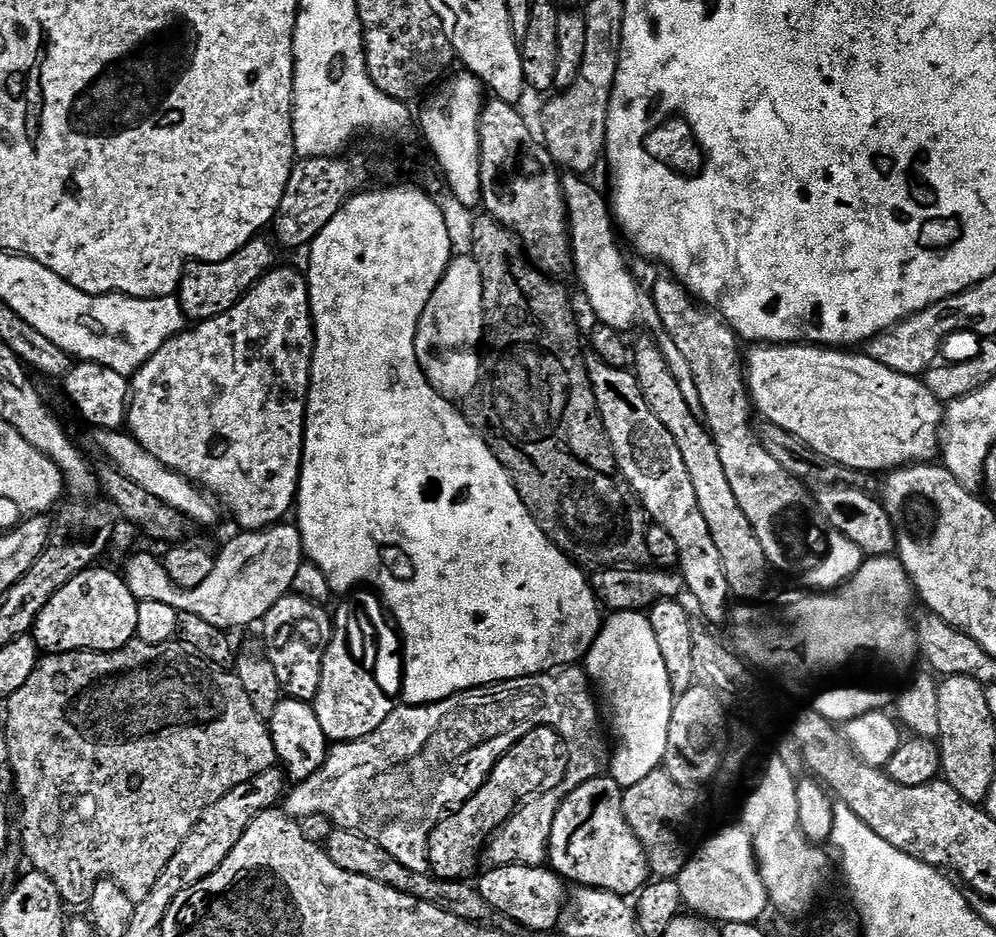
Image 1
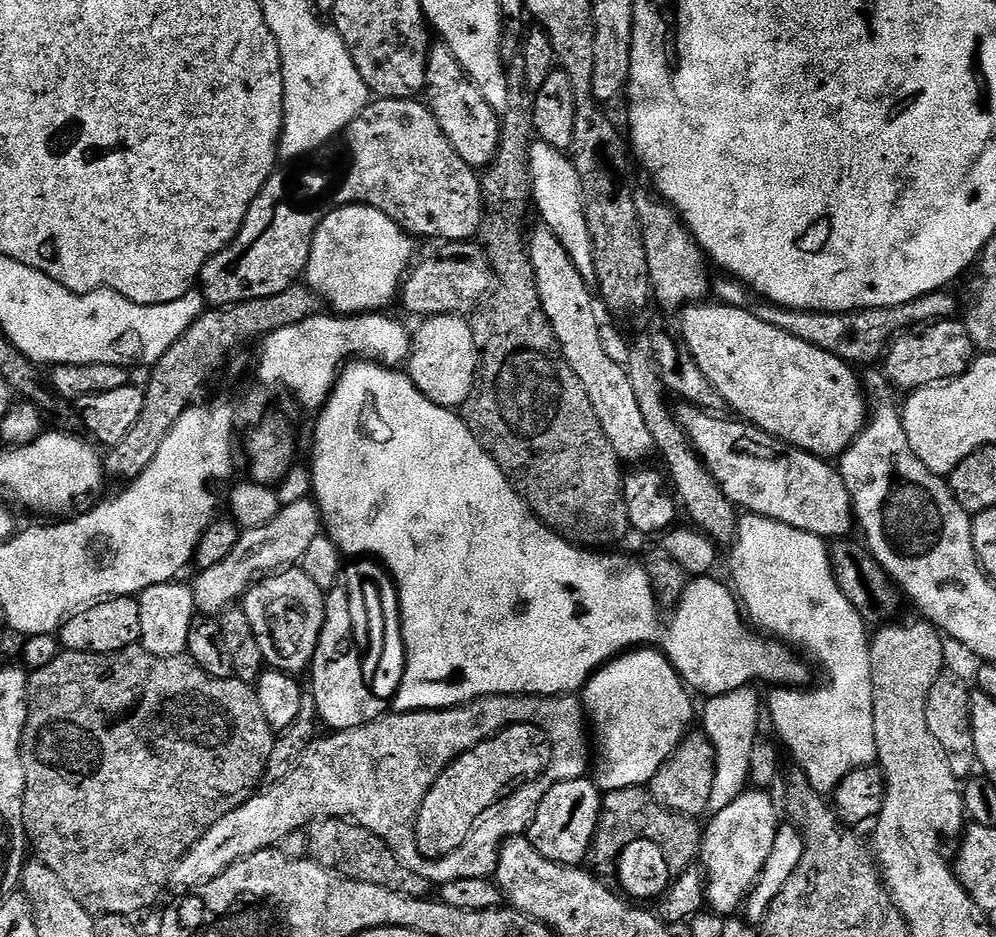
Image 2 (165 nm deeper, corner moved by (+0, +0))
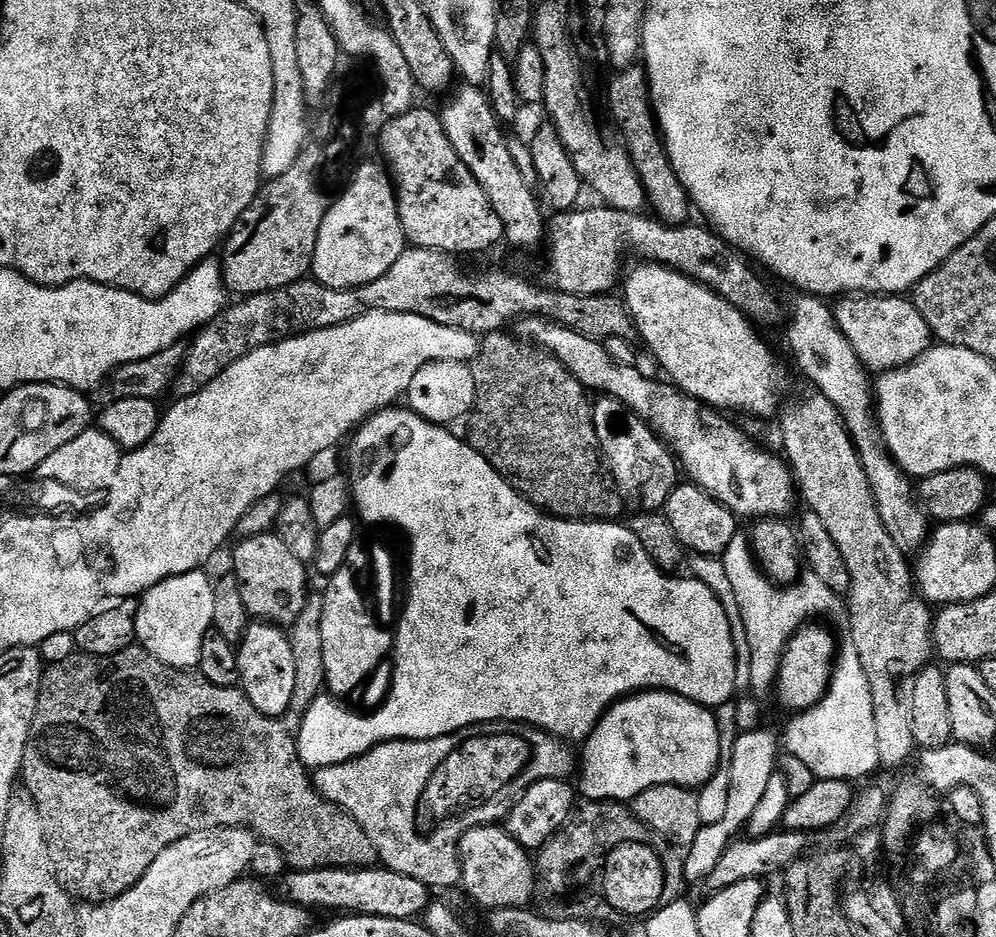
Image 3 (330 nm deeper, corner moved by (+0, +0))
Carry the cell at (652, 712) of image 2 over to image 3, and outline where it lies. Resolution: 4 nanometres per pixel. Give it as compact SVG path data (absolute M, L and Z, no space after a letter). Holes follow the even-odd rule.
M649 690L638 692L616 701L596 724L596 728L583 741L584 760L579 761L579 791L585 801L610 800L630 802L642 790L650 790L656 784L673 784L693 790L701 789L708 780L717 775L722 764L719 722L716 712L704 708L680 696L677 692Z

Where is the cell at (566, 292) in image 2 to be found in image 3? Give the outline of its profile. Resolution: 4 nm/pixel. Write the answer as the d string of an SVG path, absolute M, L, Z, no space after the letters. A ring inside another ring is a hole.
M464 84L458 88L447 97L449 100L445 102L444 109L439 109L438 112L446 130L446 138L450 138L450 146L454 146L458 158L466 162L466 170L470 170L470 174L478 178L482 190L486 190L486 198L490 198L494 214L502 218L504 240L516 248L536 248L539 244L541 247L546 240L546 216L544 220L540 213L541 201L529 177L518 170L514 154L510 154L509 137L504 137L504 132L500 129L503 128L502 121L494 114L487 91L475 84Z

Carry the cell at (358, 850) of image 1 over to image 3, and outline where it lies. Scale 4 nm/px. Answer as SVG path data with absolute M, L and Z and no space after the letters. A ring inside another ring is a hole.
M139 646L109 656L95 656L77 651L64 662L45 667L44 677L40 679L38 710L24 755L22 784L34 798L38 814L42 814L50 862L65 892L73 898L81 896L81 901L84 902L100 902L105 898L120 896L133 888L142 878L142 874L146 874L146 870L150 870L150 862L154 862L154 858L162 854L166 846L186 838L189 831L195 828L251 828L260 840L269 840L270 843L277 844L288 860L289 869L298 872L315 868L373 867L378 860L374 842L370 842L366 830L358 826L358 822L349 812L331 804L310 783L309 769L304 767L296 749L296 736L288 733L287 726L283 724L285 721L274 716L264 716L258 710L254 710L254 702L250 702L250 698L246 698L246 694L239 687L219 688L209 680L191 680L188 676L191 675L187 671L166 666Z

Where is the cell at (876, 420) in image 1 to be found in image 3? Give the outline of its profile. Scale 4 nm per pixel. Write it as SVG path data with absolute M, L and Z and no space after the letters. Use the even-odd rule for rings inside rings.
M651 262L637 263L637 268L632 273L629 271L622 280L622 299L628 305L628 312L632 315L632 321L636 324L636 330L639 339L648 343L650 351L656 355L658 363L664 367L664 372L669 381L680 391L685 392L687 396L691 396L694 400L699 400L701 404L712 410L724 410L720 408L741 408L744 412L753 412L756 416L772 416L775 417L781 411L782 399L780 400L780 364L776 361L774 353L768 349L768 344L759 336L757 329L748 317L741 314L734 306L730 306L730 302L726 302L718 293L711 292L705 284L699 284L697 280L691 280L689 276L684 276L681 272L676 272L673 268L665 268L662 264L654 264Z

